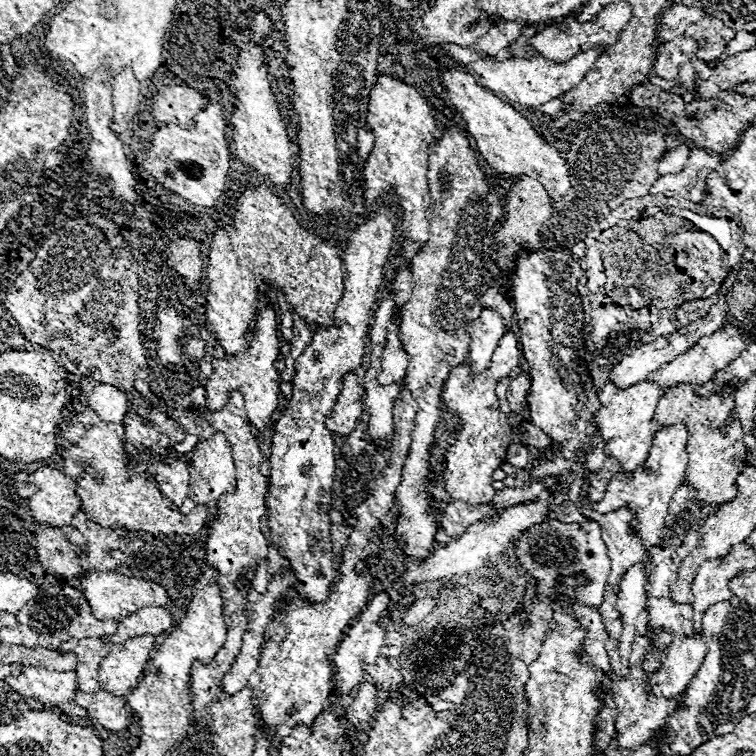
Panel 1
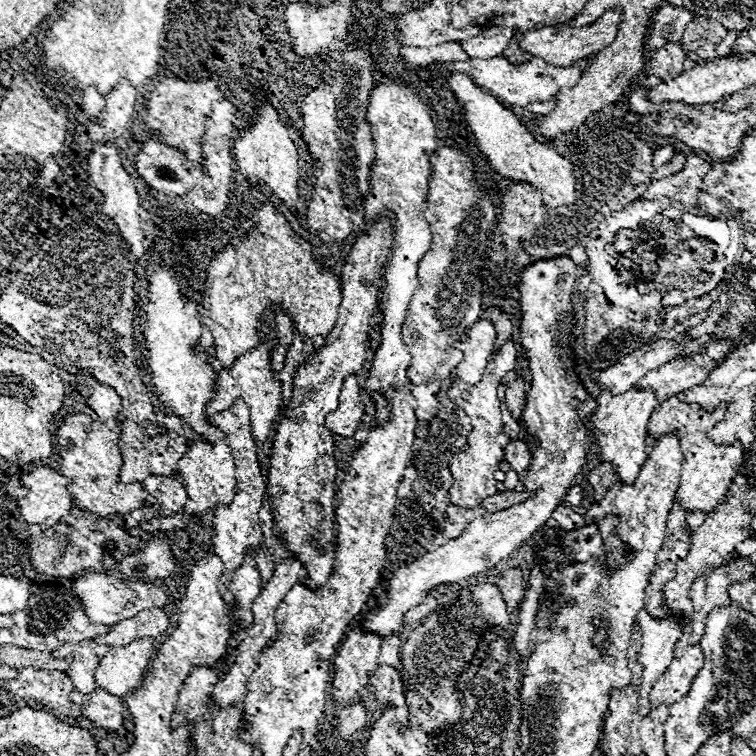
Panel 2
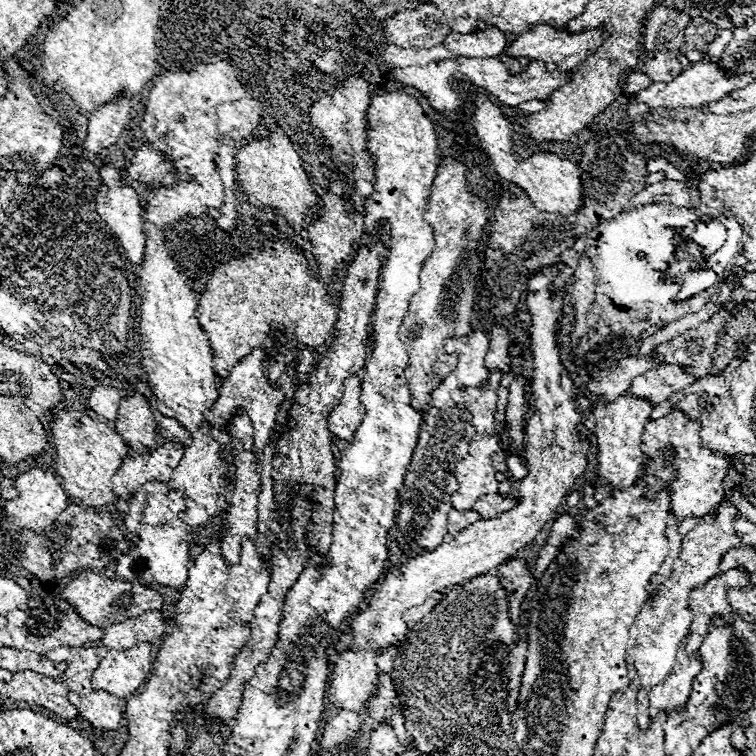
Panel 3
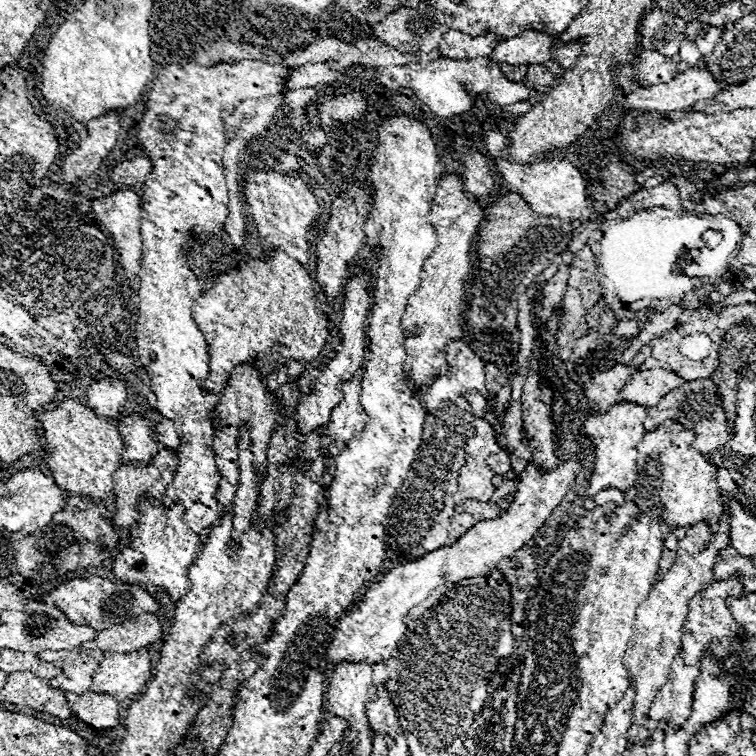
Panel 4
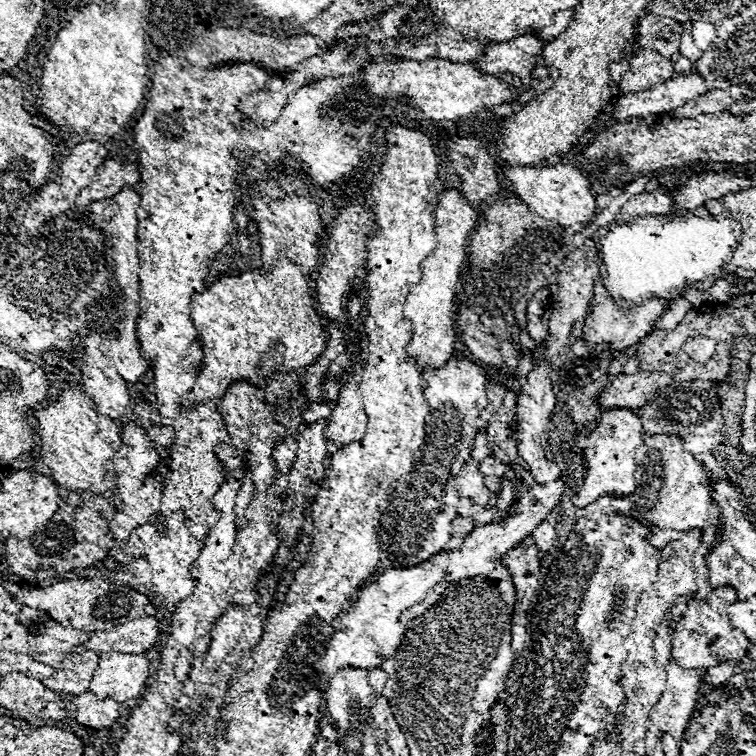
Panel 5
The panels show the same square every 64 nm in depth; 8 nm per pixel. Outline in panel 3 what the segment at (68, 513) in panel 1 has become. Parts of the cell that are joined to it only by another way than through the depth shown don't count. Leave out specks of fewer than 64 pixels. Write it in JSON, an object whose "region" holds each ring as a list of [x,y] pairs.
{"region":[[[30,468],[28,472],[24,472],[16,478],[14,486],[20,492],[20,496],[6,502],[8,504],[6,516],[20,528],[32,528],[32,530],[46,528],[56,520],[56,516],[60,512],[64,512],[68,508],[68,494],[64,492],[60,478],[54,476],[52,472],[46,472],[42,468]]]}

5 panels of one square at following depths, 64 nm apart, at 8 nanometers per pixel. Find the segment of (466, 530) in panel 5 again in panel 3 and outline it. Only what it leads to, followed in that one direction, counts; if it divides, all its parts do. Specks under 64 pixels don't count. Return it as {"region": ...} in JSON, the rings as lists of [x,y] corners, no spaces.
{"region":[[[452,508],[448,512],[448,536],[454,538],[460,530],[464,530],[468,524],[476,522],[478,518],[480,518],[480,514],[474,512],[474,510],[456,510],[456,508]]]}

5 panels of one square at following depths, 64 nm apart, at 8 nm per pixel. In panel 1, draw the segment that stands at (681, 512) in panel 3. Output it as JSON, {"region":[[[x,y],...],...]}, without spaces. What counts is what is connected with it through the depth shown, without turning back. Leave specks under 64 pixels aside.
{"region":[[[672,386],[660,396],[656,408],[656,422],[662,424],[680,424],[684,422],[690,430],[688,436],[688,468],[686,482],[690,482],[698,490],[698,502],[704,504],[722,504],[736,496],[736,478],[740,476],[746,460],[746,442],[744,428],[740,422],[732,420],[730,414],[734,410],[734,392],[736,386],[728,390],[720,390],[710,398],[700,398],[694,392],[696,386]]]}

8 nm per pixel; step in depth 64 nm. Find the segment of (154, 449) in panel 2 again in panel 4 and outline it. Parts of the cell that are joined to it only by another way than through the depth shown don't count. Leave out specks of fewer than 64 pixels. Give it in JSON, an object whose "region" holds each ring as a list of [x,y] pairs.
{"region":[[[162,448],[158,450],[156,458],[152,458],[150,464],[142,466],[142,464],[128,464],[128,466],[122,466],[114,472],[114,496],[116,496],[116,514],[112,518],[112,524],[114,528],[122,530],[122,528],[128,528],[134,520],[138,520],[138,512],[136,512],[136,502],[140,500],[142,494],[146,496],[154,496],[156,500],[162,498],[166,486],[172,482],[172,474],[178,466],[178,454],[176,450],[172,448]]]}

